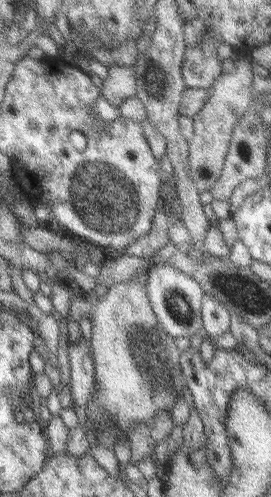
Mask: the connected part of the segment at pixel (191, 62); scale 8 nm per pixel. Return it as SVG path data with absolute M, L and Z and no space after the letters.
M208 30L200 39L198 46L186 48L182 56L180 73L186 88L209 88L222 73L215 52L217 42L210 37Z

